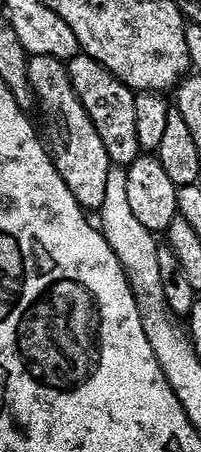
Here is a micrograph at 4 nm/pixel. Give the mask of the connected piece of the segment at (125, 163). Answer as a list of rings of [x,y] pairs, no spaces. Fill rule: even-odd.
[[[83,52],[76,54],[66,62],[70,84],[74,84],[74,92],[78,100],[82,100],[82,108],[90,116],[94,128],[98,128],[98,136],[102,136],[102,144],[106,144],[109,163],[116,168],[127,168],[141,154],[138,136],[134,129],[134,100],[136,94],[114,72],[102,68],[98,60],[94,60]]]

